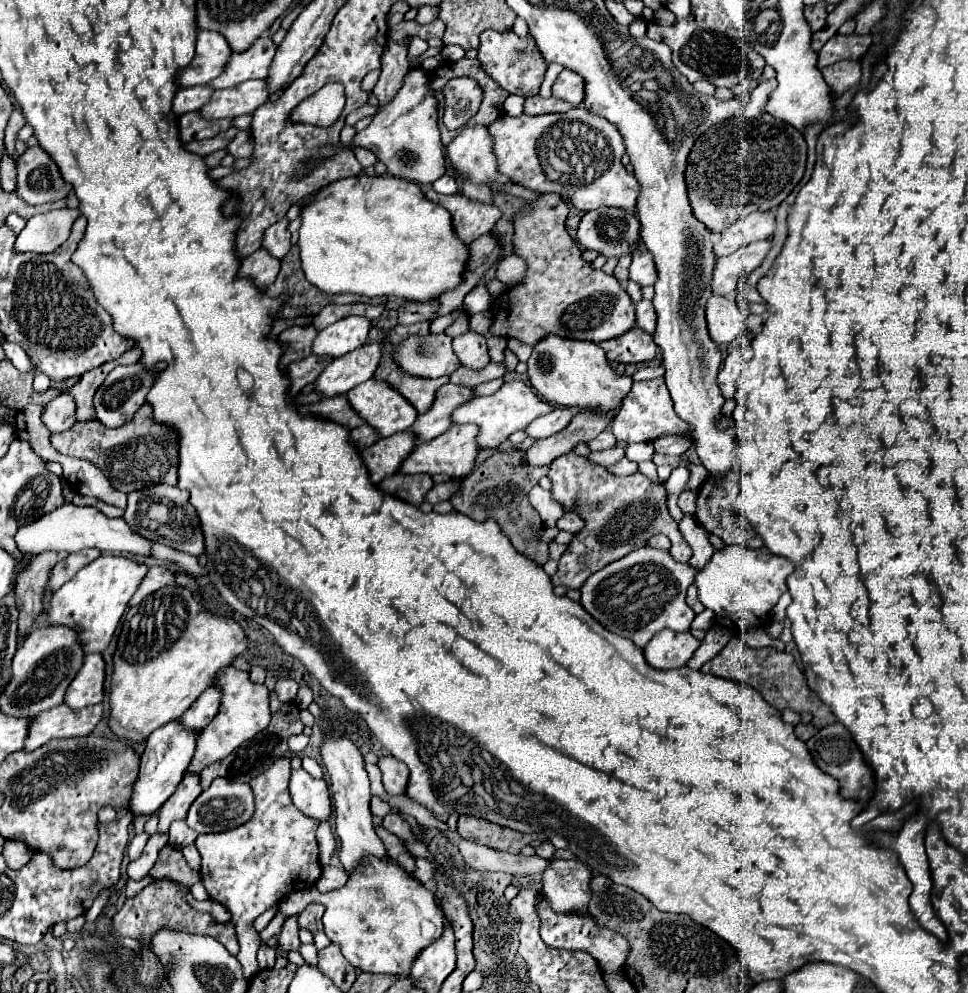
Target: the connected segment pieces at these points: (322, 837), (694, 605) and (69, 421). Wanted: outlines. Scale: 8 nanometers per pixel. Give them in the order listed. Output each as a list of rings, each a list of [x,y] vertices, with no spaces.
[[[328,821],[320,823],[320,827],[318,827],[318,845],[320,845],[320,861],[322,861],[322,865],[328,865],[330,857],[336,849],[336,841],[334,841]]]
[[[691,585],[687,590],[686,602],[696,614],[701,613],[705,609],[698,600],[697,588],[694,585]]]
[[[58,395],[46,405],[42,421],[52,433],[70,429],[76,423],[76,401],[72,395]]]

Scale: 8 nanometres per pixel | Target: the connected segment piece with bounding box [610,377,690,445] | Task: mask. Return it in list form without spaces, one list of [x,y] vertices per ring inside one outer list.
[[[662,377],[634,383],[628,397],[624,399],[624,409],[620,409],[618,415],[612,419],[610,429],[616,441],[624,441],[628,445],[642,443],[642,441],[654,441],[662,435],[688,435],[690,431],[690,427],[670,407],[670,393]]]

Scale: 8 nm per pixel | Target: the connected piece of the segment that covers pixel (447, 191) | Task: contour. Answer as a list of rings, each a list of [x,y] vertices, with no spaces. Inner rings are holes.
[[[444,175],[444,177],[440,177],[440,181],[436,181],[432,185],[432,189],[438,191],[438,193],[444,193],[444,195],[454,195],[458,191],[458,183],[452,177]]]

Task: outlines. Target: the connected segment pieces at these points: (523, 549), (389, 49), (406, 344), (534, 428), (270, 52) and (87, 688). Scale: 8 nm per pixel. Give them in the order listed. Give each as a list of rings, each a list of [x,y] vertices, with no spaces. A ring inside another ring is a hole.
[[[496,451],[492,457],[488,457],[476,471],[472,471],[468,477],[462,479],[460,489],[450,497],[450,503],[454,511],[468,515],[474,521],[486,521],[494,519],[502,533],[512,541],[518,553],[532,559],[538,565],[544,565],[548,561],[548,545],[534,539],[536,533],[542,529],[542,519],[534,511],[534,507],[528,501],[528,491],[538,485],[538,479],[548,473],[548,467],[530,467],[524,465],[524,451],[512,451],[512,453],[500,453]]]
[[[388,41],[384,55],[382,55],[382,75],[378,85],[374,87],[374,95],[378,97],[378,109],[386,105],[386,101],[392,101],[392,97],[398,93],[400,85],[404,83],[404,77],[410,73],[410,63],[406,59],[406,47],[398,45],[396,41]]]
[[[428,333],[426,337],[406,337],[392,353],[396,365],[412,377],[436,379],[450,377],[460,361],[452,351],[452,339],[446,333]]]
[[[558,407],[558,409],[554,409],[552,413],[534,419],[534,421],[526,427],[526,435],[532,437],[532,439],[544,439],[544,437],[550,437],[552,433],[562,431],[562,429],[568,425],[568,421],[572,419],[572,415],[574,415],[572,409]]]
[[[260,37],[258,41],[252,43],[250,49],[242,53],[232,53],[228,65],[224,67],[224,73],[220,77],[214,77],[208,83],[208,87],[226,89],[248,79],[264,79],[268,75],[274,53],[276,53],[274,43],[270,39]]]
[[[100,653],[84,657],[80,671],[68,685],[64,695],[64,705],[78,711],[96,705],[104,699],[104,661]]]

